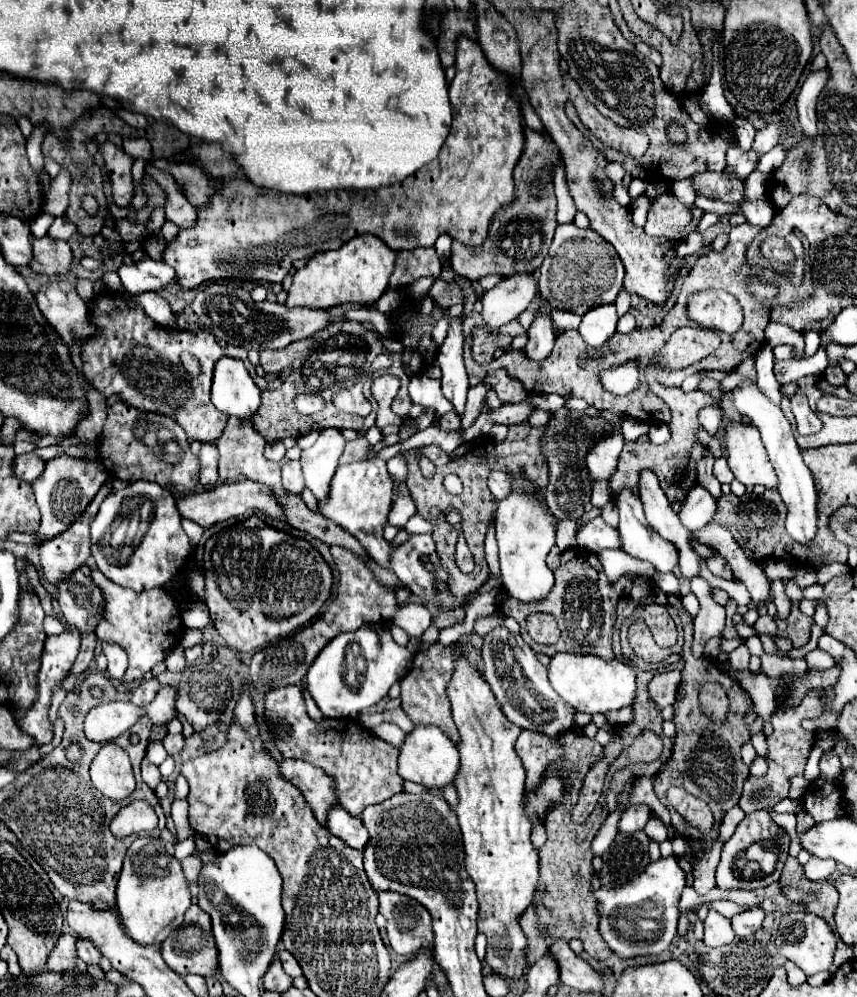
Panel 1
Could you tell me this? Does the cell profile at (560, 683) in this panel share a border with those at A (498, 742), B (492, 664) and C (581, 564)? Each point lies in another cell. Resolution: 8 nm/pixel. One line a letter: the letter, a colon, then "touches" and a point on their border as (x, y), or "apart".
A: apart
B: touches (557, 692)
C: touches (585, 654)

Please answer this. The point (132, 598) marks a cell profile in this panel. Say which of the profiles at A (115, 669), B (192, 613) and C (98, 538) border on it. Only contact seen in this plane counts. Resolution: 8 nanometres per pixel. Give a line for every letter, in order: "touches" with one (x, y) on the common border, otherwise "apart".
A: touches (125, 652)
B: touches (181, 617)
C: touches (124, 586)

